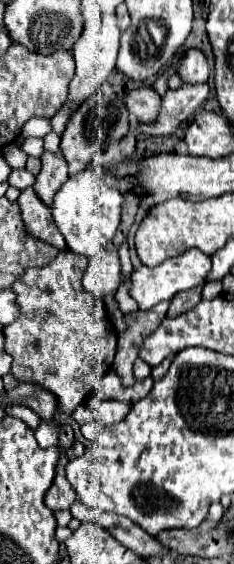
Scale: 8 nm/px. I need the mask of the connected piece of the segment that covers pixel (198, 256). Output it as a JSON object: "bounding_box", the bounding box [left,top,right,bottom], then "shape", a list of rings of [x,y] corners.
{"bounding_box":[131,249,211,309],"shape":[[[187,249],[185,253],[165,259],[161,265],[157,267],[147,267],[141,265],[139,269],[133,271],[133,289],[131,289],[131,297],[137,301],[139,309],[151,309],[155,307],[159,301],[169,301],[173,295],[177,295],[179,291],[185,289],[193,289],[199,285],[205,285],[207,277],[211,273],[211,257],[199,249]]]}

